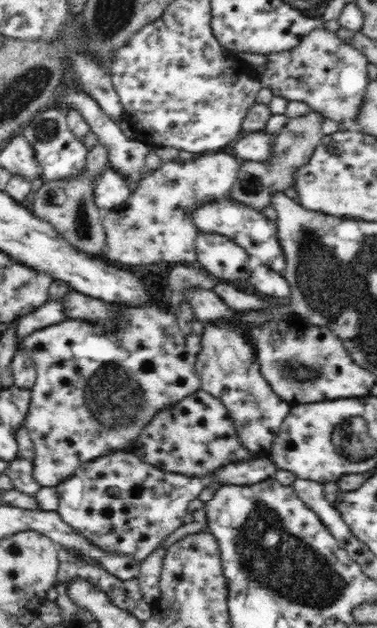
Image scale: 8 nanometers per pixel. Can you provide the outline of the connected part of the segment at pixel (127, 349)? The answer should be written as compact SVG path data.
M158 301L150 304L150 306L144 306L144 308L142 306L128 306L124 303L108 302L107 304L111 304L113 314L115 314L110 324L65 317L58 324L35 330L32 334L23 338L23 341L20 343L20 347L34 361L37 373L35 384L30 388L31 401L23 426L28 431L34 445L32 477L36 479L36 483L40 487L55 487L71 474L74 474L74 471L85 462L93 461L98 457L103 457L108 453L115 453L116 451L129 452L131 444L138 438L138 434L141 434L143 428L149 425L150 421L153 421L153 418L158 414L158 410L164 410L166 406L174 406L180 399L186 398L188 395L194 394L201 389L201 381L196 367L197 355L190 353L187 349L185 343L187 338L180 332L177 316L172 310L166 309Z

